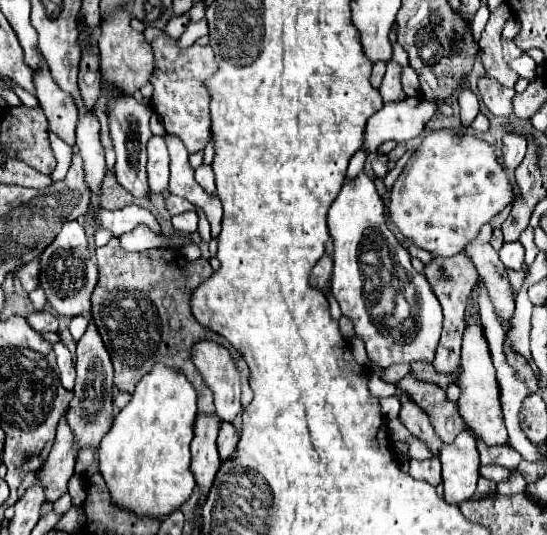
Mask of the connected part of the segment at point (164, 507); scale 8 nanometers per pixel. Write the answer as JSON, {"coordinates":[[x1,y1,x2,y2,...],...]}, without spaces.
{"coordinates":[[155,363,153,369,137,383,131,401,115,417,113,427,109,429,109,433,105,435,105,439,97,449,99,471,105,477,113,503,137,511,137,515,167,517,189,499,195,487,195,477,191,471,191,453,189,453,195,419,197,419,197,391,193,383,177,367]]}

